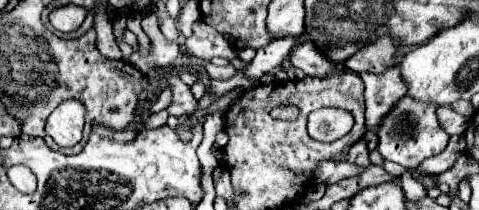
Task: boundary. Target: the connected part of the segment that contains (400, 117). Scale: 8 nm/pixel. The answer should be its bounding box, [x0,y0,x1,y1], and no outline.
[378,97,450,169]

